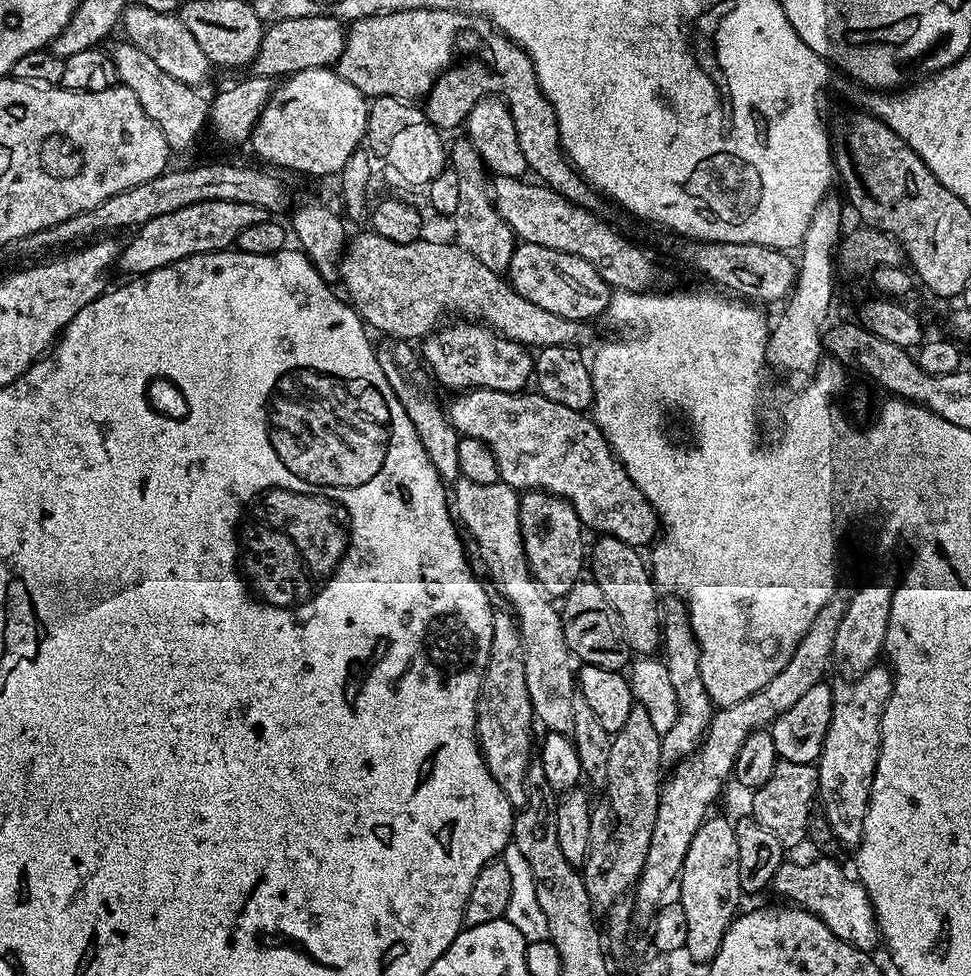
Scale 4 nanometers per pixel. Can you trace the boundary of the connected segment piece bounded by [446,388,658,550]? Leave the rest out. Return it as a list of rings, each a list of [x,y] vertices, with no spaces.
[[[473,388],[459,393],[451,405],[447,405],[448,418],[461,436],[478,438],[490,446],[498,462],[500,479],[517,490],[539,490],[560,496],[571,504],[581,525],[593,528],[596,534],[613,536],[637,550],[653,543],[658,532],[656,511],[650,506],[646,494],[634,486],[630,474],[620,465],[612,453],[612,447],[591,415],[570,410],[570,406],[558,406],[550,398],[535,390],[523,392],[499,392],[489,388]]]

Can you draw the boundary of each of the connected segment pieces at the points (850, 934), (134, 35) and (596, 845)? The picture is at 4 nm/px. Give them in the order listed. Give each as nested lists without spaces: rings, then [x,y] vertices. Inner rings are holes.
[[[824,856],[821,860],[810,861],[809,864],[780,864],[770,888],[778,895],[785,896],[789,905],[813,912],[835,936],[842,938],[842,942],[872,954],[875,953],[875,948],[879,949],[882,944],[874,906],[859,879],[849,876],[840,869],[838,861]]]
[[[134,2],[129,3],[122,15],[123,35],[129,44],[138,46],[146,55],[170,78],[178,78],[178,82],[186,82],[193,86],[200,83],[208,76],[210,65],[206,54],[202,54],[202,46],[194,42],[194,34],[186,30],[186,26],[176,14],[157,14],[154,10],[146,10],[146,6],[138,6]]]
[[[633,703],[622,730],[618,730],[612,737],[610,763],[606,769],[608,780],[603,787],[603,791],[608,792],[608,801],[592,808],[590,850],[586,854],[586,862],[582,869],[586,894],[590,894],[590,902],[597,913],[607,913],[612,905],[625,899],[624,894],[627,890],[629,893],[635,885],[646,862],[646,850],[650,850],[650,838],[654,834],[654,818],[658,818],[658,802],[662,787],[660,764],[665,763],[661,739],[662,733],[654,730],[654,726],[650,723],[650,714],[646,714],[646,710],[642,710],[642,706],[638,703]]]

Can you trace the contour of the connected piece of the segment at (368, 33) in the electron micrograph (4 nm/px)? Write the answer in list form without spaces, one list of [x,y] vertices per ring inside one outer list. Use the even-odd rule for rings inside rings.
[[[401,8],[399,10],[389,10],[386,12],[380,12],[376,16],[367,16],[361,20],[351,21],[350,27],[347,29],[348,37],[346,38],[346,46],[342,50],[342,54],[336,59],[334,70],[342,78],[346,78],[346,82],[350,82],[350,86],[358,86],[358,90],[366,98],[375,98],[378,96],[389,96],[390,98],[398,98],[399,100],[409,101],[417,106],[422,106],[424,119],[430,124],[435,125],[437,129],[443,130],[443,128],[456,128],[465,123],[470,114],[472,107],[480,101],[484,96],[497,95],[505,104],[508,105],[508,109],[512,111],[512,117],[516,123],[516,129],[518,130],[518,146],[522,146],[522,154],[526,158],[528,163],[528,172],[539,183],[545,184],[546,187],[552,188],[558,194],[562,194],[570,202],[580,204],[584,208],[592,210],[597,206],[596,199],[598,199],[597,193],[594,191],[592,185],[587,184],[584,181],[584,177],[580,175],[572,166],[572,161],[568,159],[564,154],[563,148],[560,146],[560,131],[558,130],[558,118],[556,112],[552,108],[552,104],[544,96],[544,91],[540,88],[540,83],[536,77],[536,71],[532,65],[532,60],[525,53],[520,45],[516,44],[512,40],[509,40],[507,36],[502,32],[497,32],[492,27],[491,20],[485,18],[480,14],[473,14],[468,10],[457,10],[454,8]]]

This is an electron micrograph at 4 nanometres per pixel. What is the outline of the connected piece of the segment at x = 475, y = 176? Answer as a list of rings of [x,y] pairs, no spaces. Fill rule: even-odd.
[[[460,138],[450,144],[450,167],[458,174],[459,199],[458,208],[454,215],[456,222],[455,243],[462,247],[482,266],[490,266],[490,270],[504,274],[507,273],[508,263],[517,246],[517,239],[512,235],[510,226],[498,214],[498,210],[492,205],[489,189],[485,187],[484,176],[486,167],[484,159],[474,150],[474,146],[467,138]],[[484,184],[484,188],[483,188]]]

